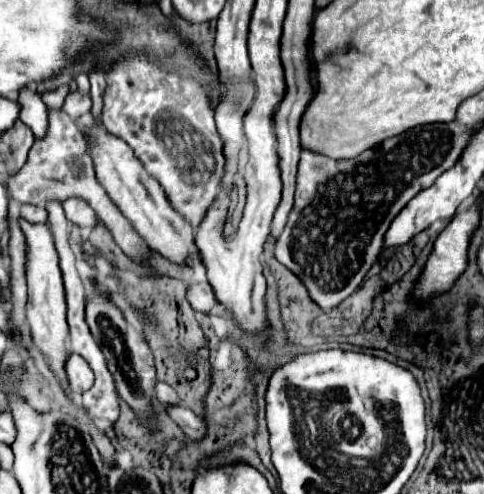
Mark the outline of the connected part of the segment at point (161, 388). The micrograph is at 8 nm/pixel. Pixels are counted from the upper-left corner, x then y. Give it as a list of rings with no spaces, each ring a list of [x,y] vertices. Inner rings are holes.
[[[157,381],[157,385],[155,385],[155,397],[159,399],[161,405],[173,405],[173,403],[179,403],[177,393],[175,393],[167,383],[163,383],[163,381]]]

